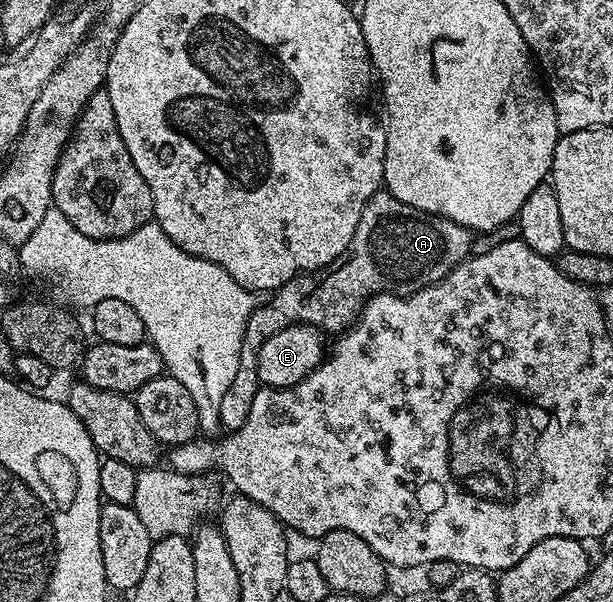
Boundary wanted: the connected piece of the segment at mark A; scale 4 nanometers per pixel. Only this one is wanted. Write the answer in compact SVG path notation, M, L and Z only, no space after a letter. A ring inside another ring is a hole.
M381 189L366 201L366 209L362 209L362 217L358 217L358 229L354 229L354 237L350 237L350 245L346 245L346 253L342 253L330 265L317 271L305 271L302 275L295 275L286 285L271 292L268 299L261 302L250 313L246 321L246 329L242 337L242 349L238 357L238 373L234 373L234 381L230 381L230 389L222 397L222 405L218 405L218 423L225 427L225 432L231 433L242 429L246 425L246 417L250 417L250 409L256 400L257 383L256 366L258 353L274 333L292 327L295 323L305 323L311 327L318 327L325 332L336 331L343 333L360 318L361 310L365 303L374 295L413 295L423 287L440 283L452 272L459 263L473 254L473 232L467 227L458 225L441 215L431 215L422 209L414 209L398 197L394 197Z

